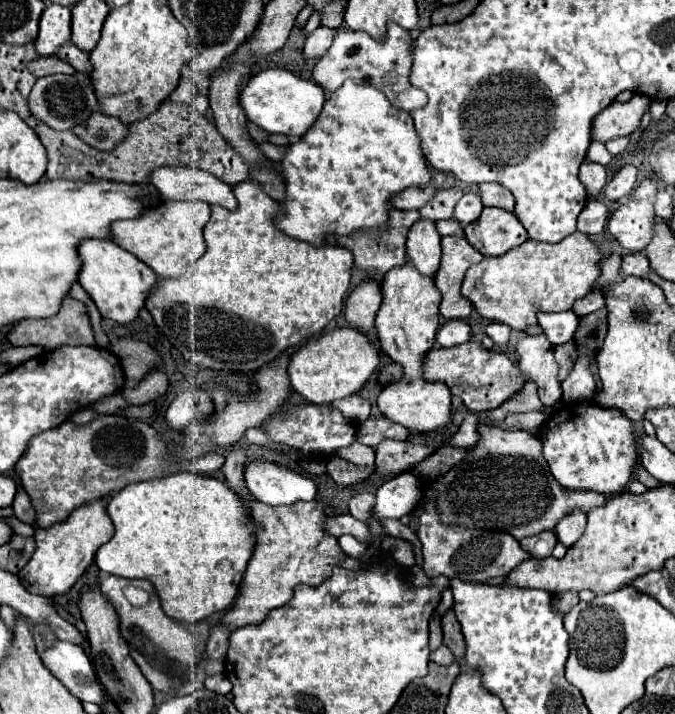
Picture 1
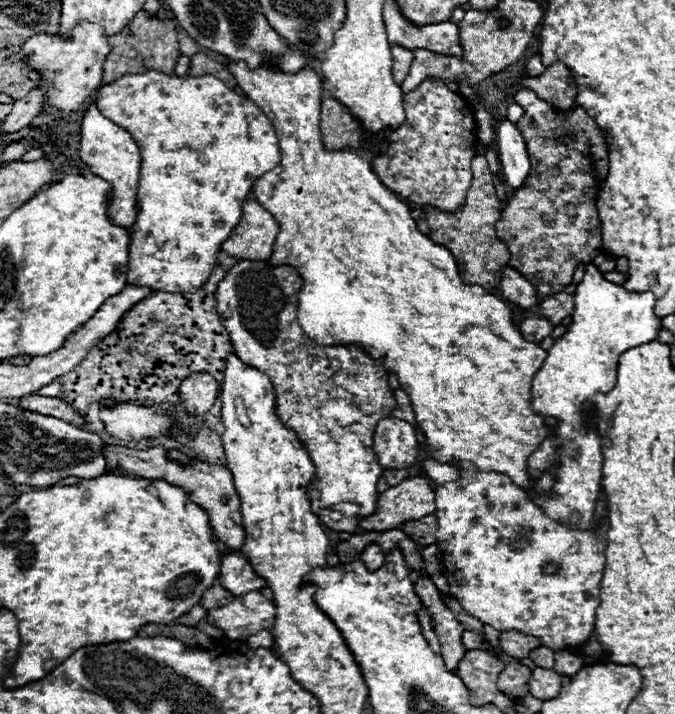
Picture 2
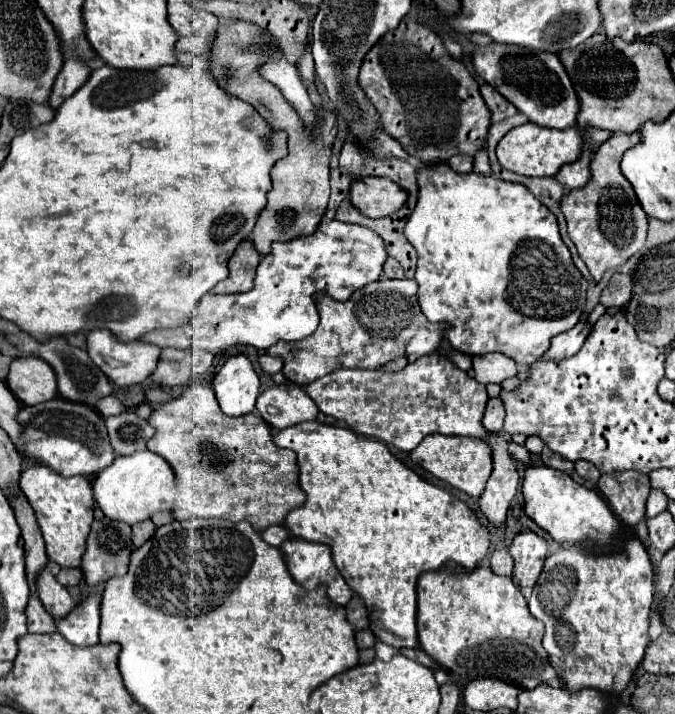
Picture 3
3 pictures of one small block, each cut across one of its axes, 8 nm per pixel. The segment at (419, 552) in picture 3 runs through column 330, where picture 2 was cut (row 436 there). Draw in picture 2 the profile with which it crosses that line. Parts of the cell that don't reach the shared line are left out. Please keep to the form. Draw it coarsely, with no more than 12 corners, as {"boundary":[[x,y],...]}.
{"boundary":[[228,66],[320,346],[384,358],[430,456],[532,482],[546,350],[350,148],[312,68]]}

